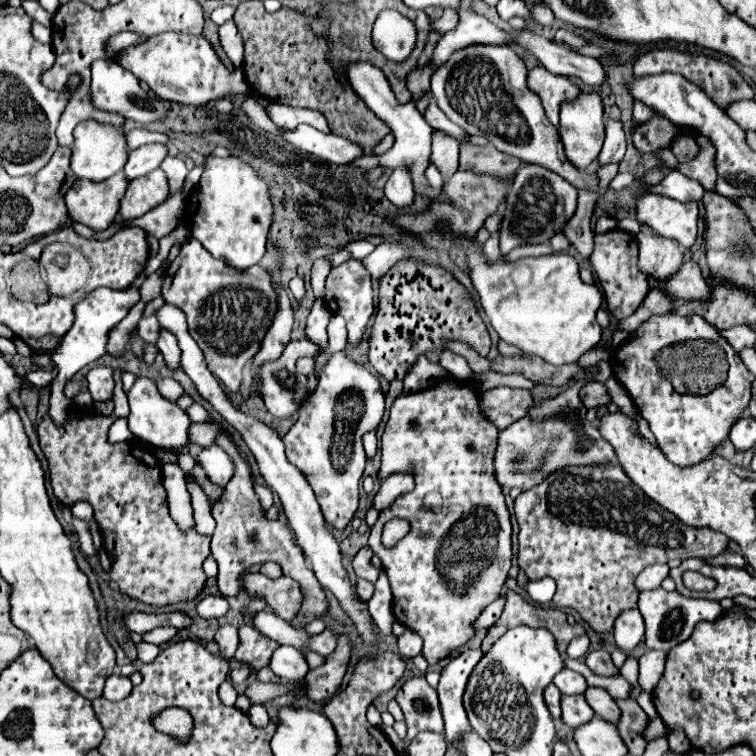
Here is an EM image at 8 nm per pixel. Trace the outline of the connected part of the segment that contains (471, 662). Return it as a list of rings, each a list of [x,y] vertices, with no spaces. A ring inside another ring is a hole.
[[[482,651],[460,653],[456,659],[452,659],[442,669],[442,677],[440,677],[436,691],[438,691],[440,707],[442,707],[442,715],[444,715],[446,741],[450,745],[456,745],[464,733],[472,731],[464,705],[462,705],[462,695],[464,695],[468,677],[470,677],[472,669],[478,665],[478,661],[482,659],[482,655],[484,655]]]

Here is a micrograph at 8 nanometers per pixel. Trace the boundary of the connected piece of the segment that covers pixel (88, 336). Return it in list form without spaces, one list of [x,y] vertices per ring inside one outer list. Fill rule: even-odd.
[[[100,287],[94,289],[84,301],[80,301],[76,305],[76,321],[72,325],[72,329],[62,337],[60,345],[56,347],[56,351],[52,353],[52,363],[56,365],[56,377],[50,383],[52,389],[52,397],[50,397],[50,415],[54,417],[54,421],[58,425],[62,425],[68,415],[70,415],[70,407],[72,401],[64,395],[64,385],[66,381],[72,379],[72,375],[76,375],[80,369],[84,369],[86,365],[94,363],[96,359],[100,359],[106,353],[106,343],[108,343],[108,333],[128,315],[128,311],[132,309],[132,305],[140,299],[140,291],[136,287],[128,287],[124,291],[116,291],[116,289],[108,289],[108,287]]]

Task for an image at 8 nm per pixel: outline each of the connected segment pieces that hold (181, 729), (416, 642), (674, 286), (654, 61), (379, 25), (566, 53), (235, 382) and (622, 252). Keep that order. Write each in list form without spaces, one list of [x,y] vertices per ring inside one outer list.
[[[177,707],[167,708],[164,713],[154,717],[156,729],[162,733],[168,733],[180,741],[186,741],[190,731],[192,731],[192,717],[188,711]]]
[[[404,631],[398,637],[398,649],[400,649],[402,657],[416,657],[422,649],[422,641],[414,631]]]
[[[694,261],[682,263],[680,273],[676,273],[676,277],[672,277],[672,281],[668,281],[668,285],[664,287],[664,293],[672,301],[702,301],[702,303],[706,303],[712,299],[712,287]]]
[[[654,49],[648,51],[644,55],[640,55],[634,61],[634,75],[658,75],[664,71],[672,71],[672,73],[680,73],[686,79],[690,79],[692,83],[700,85],[714,101],[716,105],[720,105],[722,109],[728,107],[728,103],[736,101],[736,99],[752,99],[752,89],[750,85],[742,79],[742,75],[730,67],[724,61],[706,57],[706,55],[692,55],[692,53],[680,53],[680,51],[668,51],[668,49]]]
[[[396,10],[382,11],[374,23],[374,47],[392,61],[404,61],[416,41],[416,27]]]
[[[522,33],[516,37],[516,43],[522,45],[524,49],[528,49],[530,53],[534,53],[538,57],[538,61],[556,75],[576,75],[580,77],[586,85],[602,85],[604,79],[608,77],[604,73],[604,65],[594,59],[594,57],[586,57],[582,53],[576,53],[568,47],[560,47],[548,39],[544,39],[542,35],[536,33]]]
[[[188,239],[176,261],[166,269],[166,277],[164,277],[164,285],[162,285],[162,297],[166,303],[176,305],[178,309],[184,311],[186,319],[188,319],[188,333],[194,337],[194,341],[198,343],[198,347],[204,351],[208,369],[212,371],[212,375],[216,379],[222,381],[222,385],[226,387],[226,391],[236,393],[242,381],[242,369],[244,365],[258,353],[260,343],[266,335],[266,331],[272,325],[272,319],[278,311],[278,293],[272,285],[272,277],[270,273],[262,267],[262,265],[252,265],[250,269],[234,269],[230,265],[226,265],[220,259],[214,259],[196,239]]]
[[[620,229],[594,235],[594,253],[590,257],[590,263],[604,287],[610,313],[616,319],[624,319],[632,315],[648,295],[648,275],[640,273],[636,265],[636,237]]]

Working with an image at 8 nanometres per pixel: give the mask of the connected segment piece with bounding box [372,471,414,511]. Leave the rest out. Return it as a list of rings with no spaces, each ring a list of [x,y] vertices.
[[[402,471],[402,473],[392,473],[384,479],[384,483],[380,485],[380,491],[374,495],[372,507],[376,507],[378,511],[386,509],[398,495],[412,491],[414,489],[414,475],[412,471]]]

